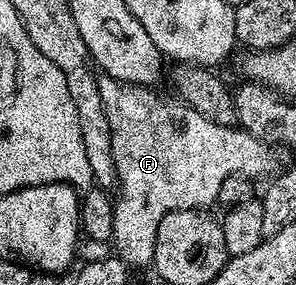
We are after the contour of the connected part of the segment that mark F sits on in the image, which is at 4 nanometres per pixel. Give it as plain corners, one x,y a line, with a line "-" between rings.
105,74
99,75
101,101
105,105
105,117
109,117
109,133
113,137
113,163
117,169
119,199
114,200
113,251
128,268
150,268
155,261
157,225
161,217
170,211
203,211
214,204
221,185
231,174
246,177
259,175
267,167
268,148
248,131
236,125
213,125
205,121
193,108
158,95
155,87
142,87
122,83

